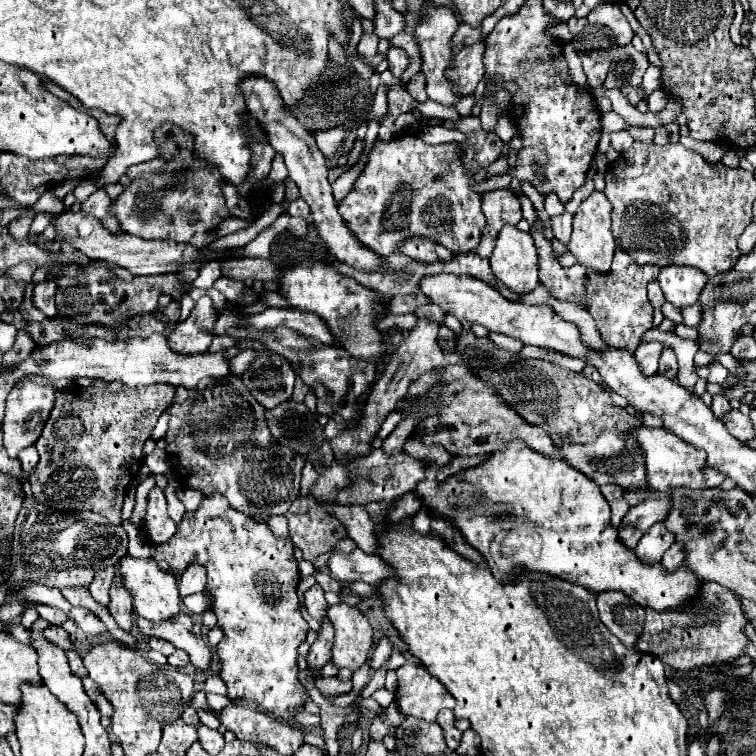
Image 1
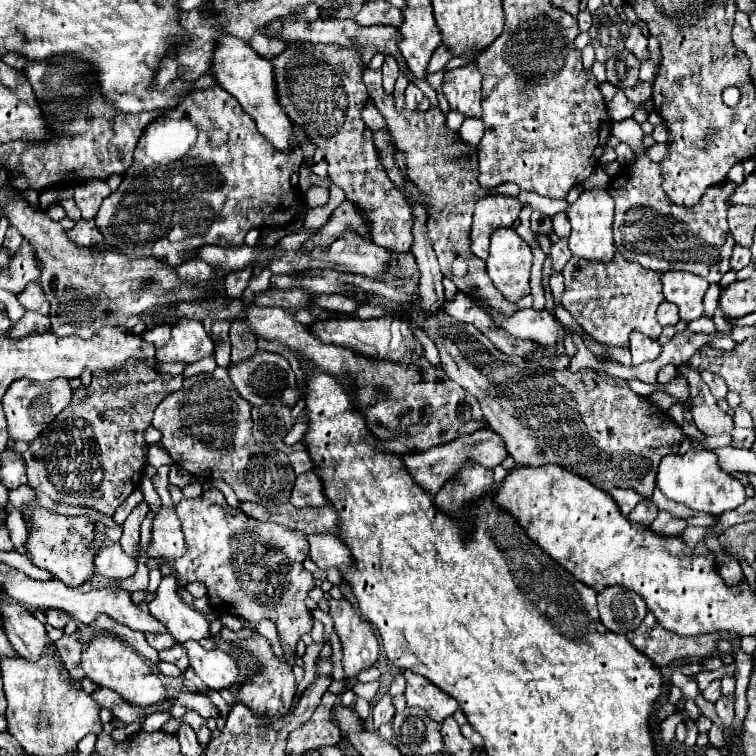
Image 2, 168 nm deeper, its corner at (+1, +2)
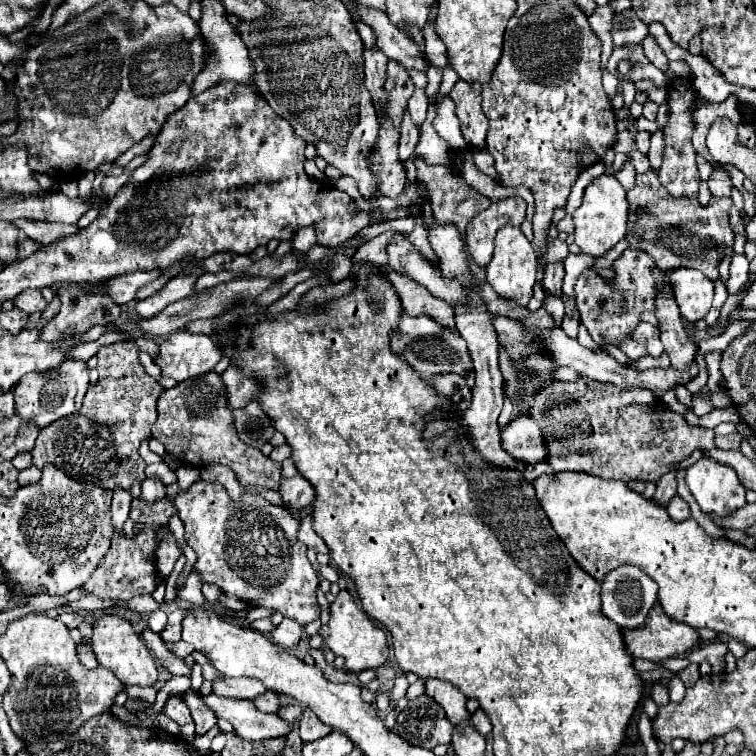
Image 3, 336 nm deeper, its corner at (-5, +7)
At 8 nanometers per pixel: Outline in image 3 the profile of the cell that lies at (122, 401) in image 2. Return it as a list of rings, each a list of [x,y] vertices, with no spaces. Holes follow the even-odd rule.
[[[135,341],[105,345],[97,351],[97,371],[109,375],[99,377],[97,383],[89,387],[77,415],[67,415],[65,419],[59,419],[57,423],[51,423],[49,427],[39,431],[37,443],[31,451],[35,467],[43,469],[45,463],[57,463],[57,467],[61,467],[61,471],[65,471],[67,475],[73,475],[73,479],[81,479],[81,483],[93,483],[107,491],[129,491],[137,481],[145,479],[147,463],[139,455],[139,445],[151,437],[151,425],[157,419],[157,399],[165,389],[151,375],[145,373],[143,365],[139,363],[139,353],[141,351]]]

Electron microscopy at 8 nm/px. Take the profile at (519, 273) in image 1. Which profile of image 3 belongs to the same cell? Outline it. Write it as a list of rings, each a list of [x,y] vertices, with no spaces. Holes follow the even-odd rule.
[[[501,227],[495,237],[495,253],[489,265],[485,267],[487,271],[487,281],[493,285],[493,289],[505,297],[513,299],[519,305],[527,305],[529,299],[533,297],[533,285],[535,285],[535,275],[537,275],[537,255],[529,243],[529,239],[521,233],[519,227]]]

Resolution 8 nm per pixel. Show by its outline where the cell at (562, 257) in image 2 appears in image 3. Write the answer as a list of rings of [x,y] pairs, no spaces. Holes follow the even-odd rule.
[[[563,261],[547,263],[547,267],[545,267],[545,277],[543,277],[543,289],[549,291],[549,293],[559,295],[561,285],[563,285],[563,275],[565,275]]]

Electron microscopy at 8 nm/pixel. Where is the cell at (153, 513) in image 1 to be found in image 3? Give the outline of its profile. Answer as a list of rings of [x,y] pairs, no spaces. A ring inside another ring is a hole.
[[[159,527],[157,533],[157,571],[161,571],[161,575],[171,575],[175,561],[183,555],[183,549],[179,545],[179,541],[175,539],[173,531],[169,527]]]

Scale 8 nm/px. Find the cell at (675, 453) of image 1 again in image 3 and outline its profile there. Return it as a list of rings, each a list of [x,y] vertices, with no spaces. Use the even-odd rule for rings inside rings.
[[[701,457],[685,469],[685,485],[705,513],[725,517],[747,503],[745,487],[741,487],[733,467],[725,467],[709,457]]]

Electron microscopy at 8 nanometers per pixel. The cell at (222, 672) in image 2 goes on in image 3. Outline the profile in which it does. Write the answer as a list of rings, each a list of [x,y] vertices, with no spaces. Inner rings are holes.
[[[219,675],[213,681],[213,693],[221,695],[221,697],[235,697],[235,699],[253,699],[261,693],[265,693],[267,689],[263,687],[263,683],[257,683],[257,679],[249,679],[249,677],[233,677],[229,679],[227,675]]]

